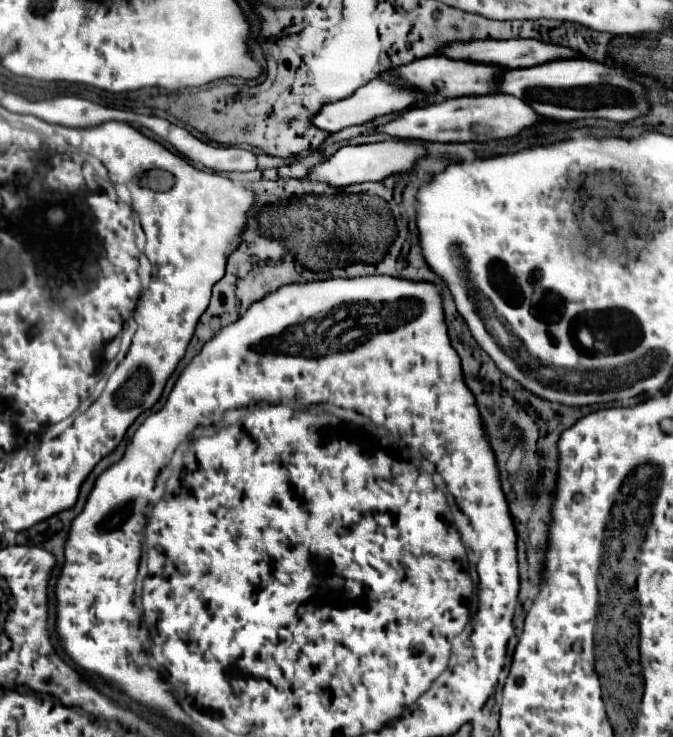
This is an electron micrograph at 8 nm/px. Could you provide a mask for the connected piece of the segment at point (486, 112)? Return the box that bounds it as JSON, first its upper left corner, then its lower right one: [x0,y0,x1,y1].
[375,94,541,142]

